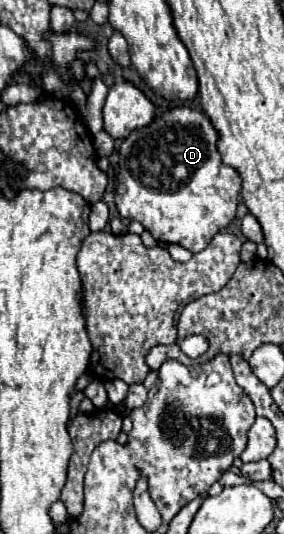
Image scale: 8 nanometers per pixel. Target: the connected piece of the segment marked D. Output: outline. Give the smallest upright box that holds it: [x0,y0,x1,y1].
[115,105,243,253]

